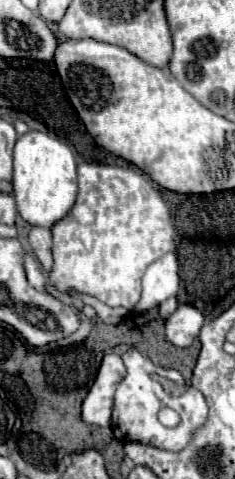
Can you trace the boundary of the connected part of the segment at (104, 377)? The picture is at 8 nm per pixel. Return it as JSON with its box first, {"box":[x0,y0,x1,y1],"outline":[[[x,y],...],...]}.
{"box":[82,354,125,426],"outline":[[[105,354],[103,366],[97,372],[97,382],[91,386],[83,401],[82,420],[85,420],[87,424],[109,426],[113,394],[123,378],[125,378],[125,366],[123,366],[121,356]]]}

